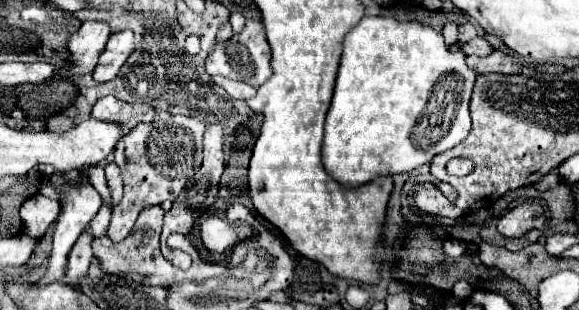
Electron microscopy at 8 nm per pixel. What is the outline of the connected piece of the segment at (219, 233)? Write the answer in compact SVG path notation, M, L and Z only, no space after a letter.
M207 216L201 224L201 238L205 248L215 252L225 252L233 248L237 242L247 240L251 236L253 236L253 230L247 224L235 226L219 216Z

